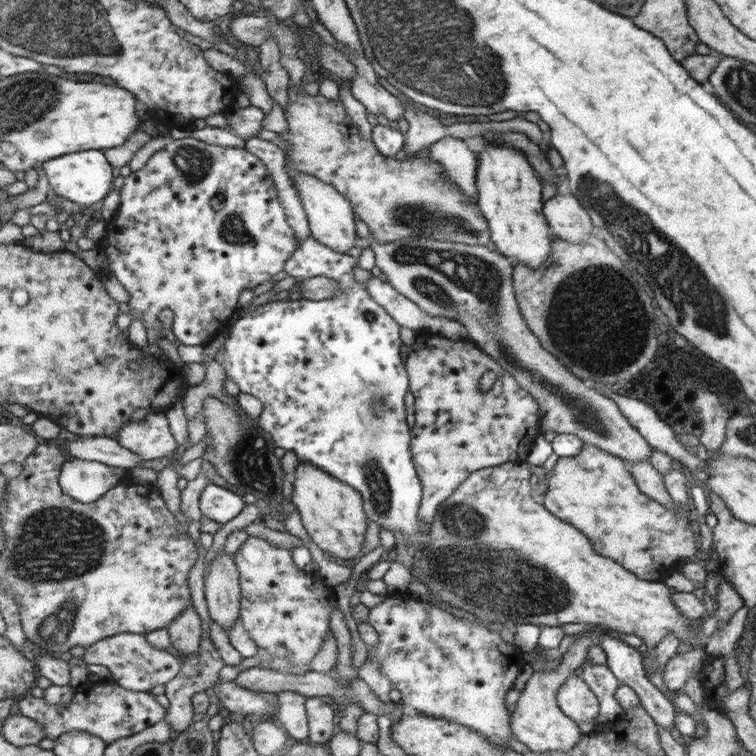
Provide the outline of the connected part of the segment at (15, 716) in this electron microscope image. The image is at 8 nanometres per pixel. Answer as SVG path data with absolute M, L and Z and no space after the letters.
M15 711L3 721L3 724L2 734L15 747L38 745L47 736L43 725Z

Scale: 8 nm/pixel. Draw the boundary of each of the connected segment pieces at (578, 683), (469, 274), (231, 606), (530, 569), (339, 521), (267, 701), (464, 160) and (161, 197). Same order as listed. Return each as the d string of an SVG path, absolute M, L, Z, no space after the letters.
M573 673L566 678L556 696L556 703L562 713L575 723L595 722L600 713L600 705L592 689Z
M417 236L400 239L393 243L370 242L371 251L375 255L375 266L385 275L389 285L401 296L411 300L419 310L434 317L448 317L460 322L467 331L468 338L479 349L486 353L497 364L508 372L535 400L540 404L542 412L541 434L555 432L555 434L571 433L587 443L622 461L636 463L649 461L650 450L648 441L637 434L638 429L627 424L627 417L617 408L615 401L601 393L593 392L591 387L585 388L579 377L547 352L537 340L536 335L523 319L519 306L516 304L515 290L512 288L512 270L514 264L508 258L497 254L489 246L459 244L455 242L435 241Z
M220 550L212 558L205 577L205 602L210 620L219 624L226 633L239 617L240 599L236 563Z
M521 461L519 463L503 463L499 467L487 467L485 472L473 472L473 476L469 476L469 480L465 480L465 484L461 484L461 488L457 488L455 494L451 494L441 504L434 516L434 520L426 524L428 529L428 542L423 544L421 548L409 548L406 553L411 556L410 575L412 579L417 580L425 586L426 590L431 590L435 594L439 594L439 598L443 598L443 602L447 602L453 608L461 608L465 612L469 612L471 616L475 616L477 620L483 622L483 616L487 620L497 620L499 623L511 622L511 624L534 624L542 626L561 626L561 624L579 624L579 622L589 624L603 624L607 629L613 629L623 634L634 634L638 636L646 647L652 648L664 636L672 634L680 642L681 647L696 647L697 636L695 630L691 628L689 619L682 615L682 612L670 600L670 593L667 586L662 581L641 580L640 577L630 573L622 565L609 557L601 556L592 548L591 541L579 529L568 522L559 520L553 513L545 510L541 504L531 500L531 488L529 488L529 468L527 463Z
M299 461L294 471L290 502L299 513L301 524L311 542L336 558L353 558L359 554L365 534L365 514L356 489L333 478L320 468Z
M220 681L212 684L220 705L229 713L237 713L257 719L268 719L271 709L277 707L275 693L258 693L245 690L231 681Z
M445 136L424 151L427 158L442 166L444 175L475 203L476 153L469 150L463 140Z
M177 135L174 140L167 140L159 152L156 152L146 163L146 165L137 172L132 171L126 176L124 186L120 192L121 202L116 216L107 223L107 234L105 239L98 244L98 247L105 252L109 260L109 270L112 275L117 277L120 284L129 294L128 306L133 318L141 318L147 329L148 345L140 348L142 352L141 362L133 362L134 369L144 371L145 368L155 368L163 362L163 351L157 345L157 336L159 332L164 336L159 322L159 312L161 310L171 309L174 312L174 321L171 329L174 335L183 344L189 346L199 346L205 344L205 340L215 332L213 328L219 328L225 324L225 320L231 316L231 312L237 306L237 296L241 290L255 291L255 286L261 285L261 282L267 282L271 276L281 272L285 262L289 260L298 249L297 237L293 235L293 229L289 227L289 222L285 221L284 209L281 208L279 196L276 188L272 185L268 169L260 161L259 157L251 152L247 152L242 147L217 146L216 144L205 144L205 141L199 140L193 136Z

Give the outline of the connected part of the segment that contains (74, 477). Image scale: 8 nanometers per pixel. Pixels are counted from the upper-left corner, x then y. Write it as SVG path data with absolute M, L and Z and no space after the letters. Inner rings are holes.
M69 458L62 468L60 485L75 500L96 503L115 488L127 471L127 468L107 466L96 460Z

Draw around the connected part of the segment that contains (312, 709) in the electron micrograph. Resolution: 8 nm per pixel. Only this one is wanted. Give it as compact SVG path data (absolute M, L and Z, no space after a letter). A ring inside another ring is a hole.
M319 696L307 697L304 703L307 726L308 742L320 744L333 736L333 710L323 704Z

